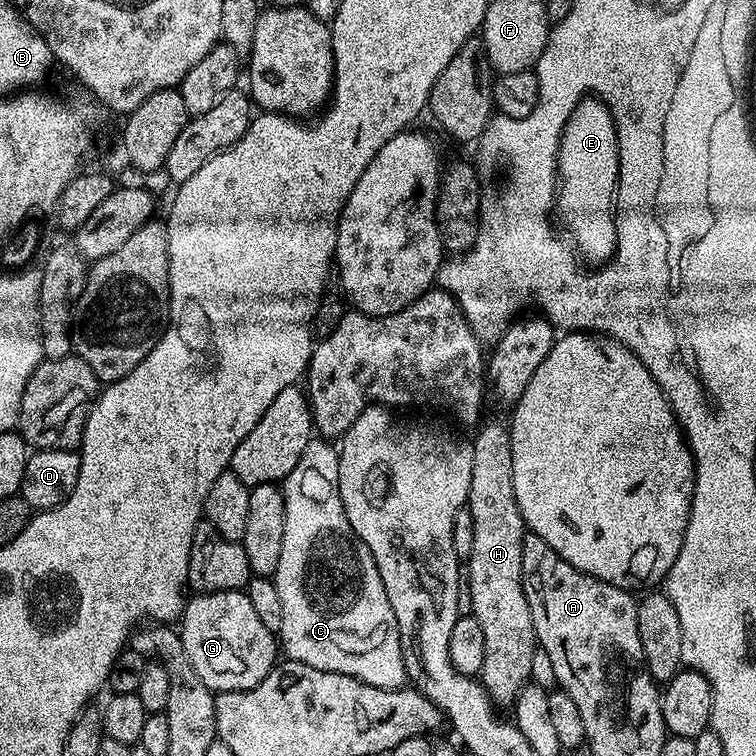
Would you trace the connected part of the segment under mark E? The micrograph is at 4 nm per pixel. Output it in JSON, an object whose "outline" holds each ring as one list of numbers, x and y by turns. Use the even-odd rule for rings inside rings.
{"outline":[[585,98,570,114,556,155,559,177,554,212,572,235,575,251,599,266,616,253,616,184,620,181,620,151,616,127,608,107,599,98]]}

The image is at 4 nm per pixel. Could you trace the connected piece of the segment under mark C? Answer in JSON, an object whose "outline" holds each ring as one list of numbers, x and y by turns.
{"outline":[[320,438,312,439,306,450,302,450,298,466,294,466,282,484,286,502,286,534,282,534,282,558,278,558,278,570,274,577,278,599,282,601,278,644,287,659,314,666,314,670,346,674,379,688,402,688,408,675,402,658,400,627,386,598,378,566,368,547,354,534,344,513,338,490,340,453,328,444,331,443]]}

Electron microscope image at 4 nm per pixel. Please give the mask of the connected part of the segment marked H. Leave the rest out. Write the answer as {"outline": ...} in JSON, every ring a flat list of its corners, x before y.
{"outline":[[492,420,481,423,471,437,474,450,474,470,470,470,470,490,466,507,474,518,474,550,466,561,466,596,472,599,470,614,482,626,486,637,486,662,482,662,479,681,484,685,493,705,515,705,516,696,529,683,532,675,532,659,538,651,534,622,530,618,530,602,522,590,522,542,525,526,518,502,514,498,514,458,512,457,512,434,507,423]]}

